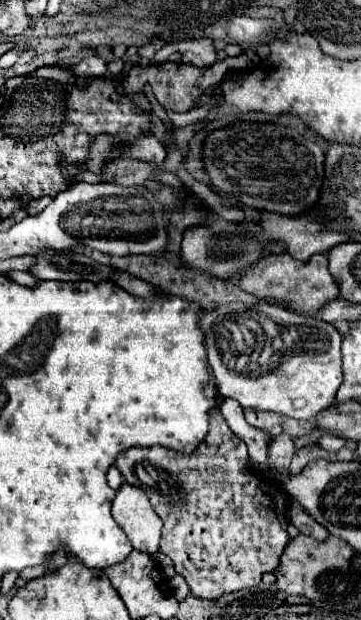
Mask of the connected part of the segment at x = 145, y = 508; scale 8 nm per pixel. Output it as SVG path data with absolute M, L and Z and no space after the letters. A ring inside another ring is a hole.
M122 483L122 487L114 497L112 517L126 533L128 541L136 551L144 551L150 555L158 553L162 537L162 521L152 509L142 489Z

